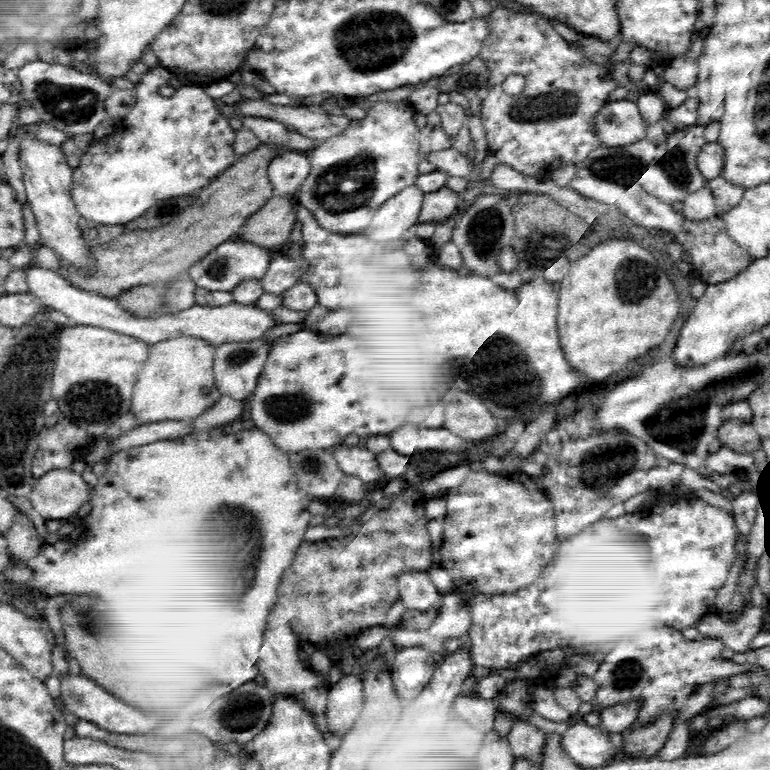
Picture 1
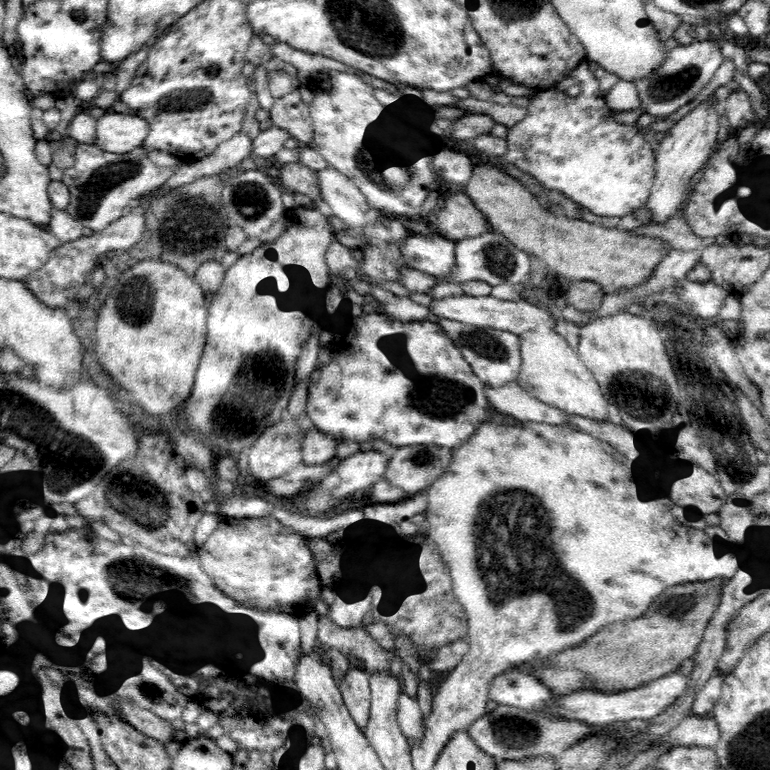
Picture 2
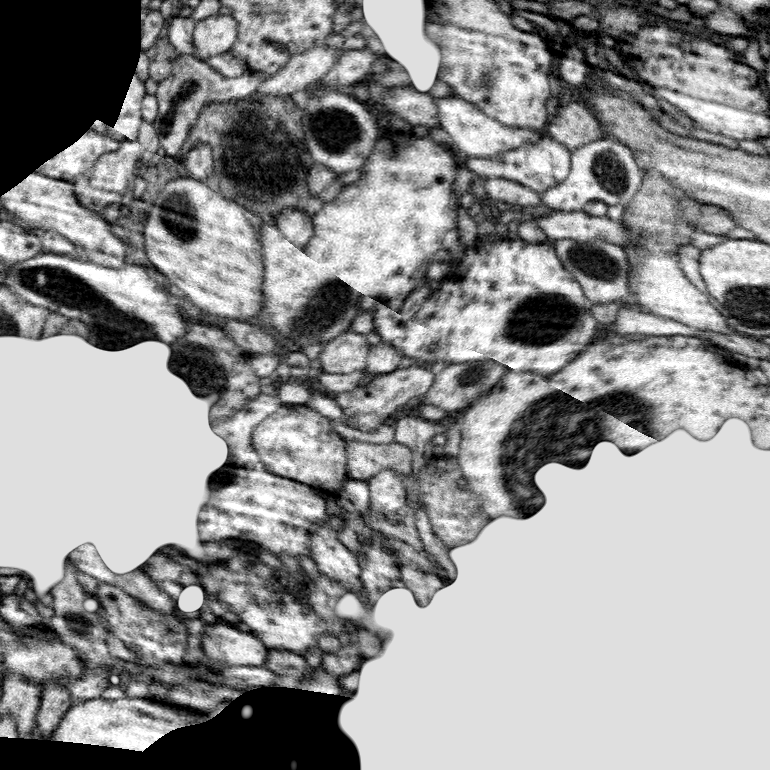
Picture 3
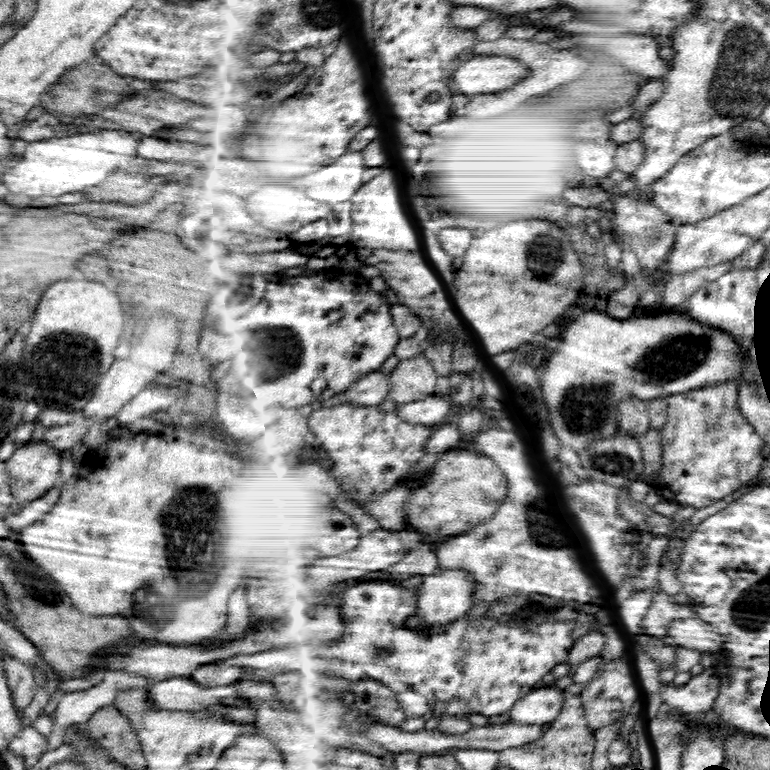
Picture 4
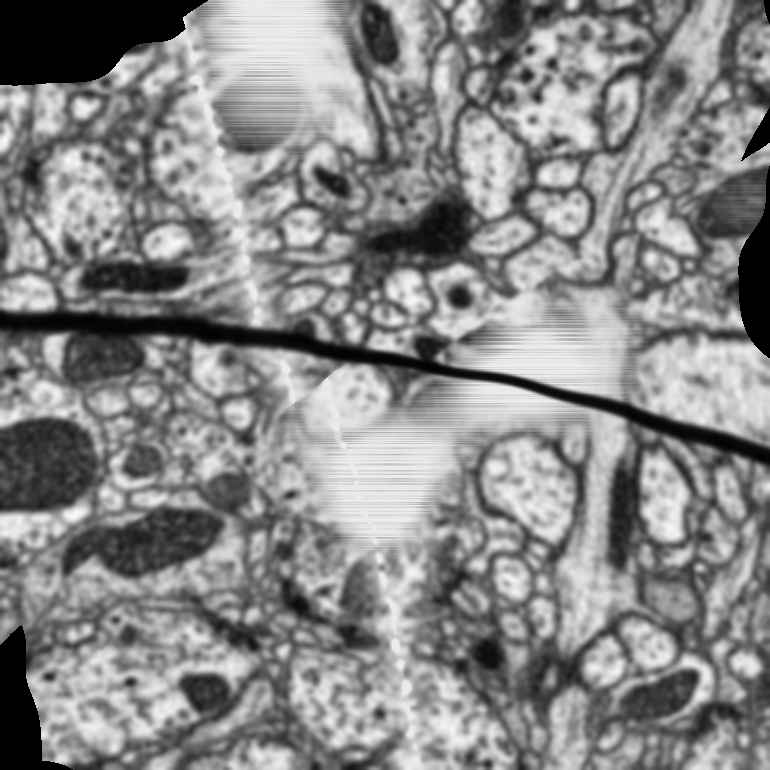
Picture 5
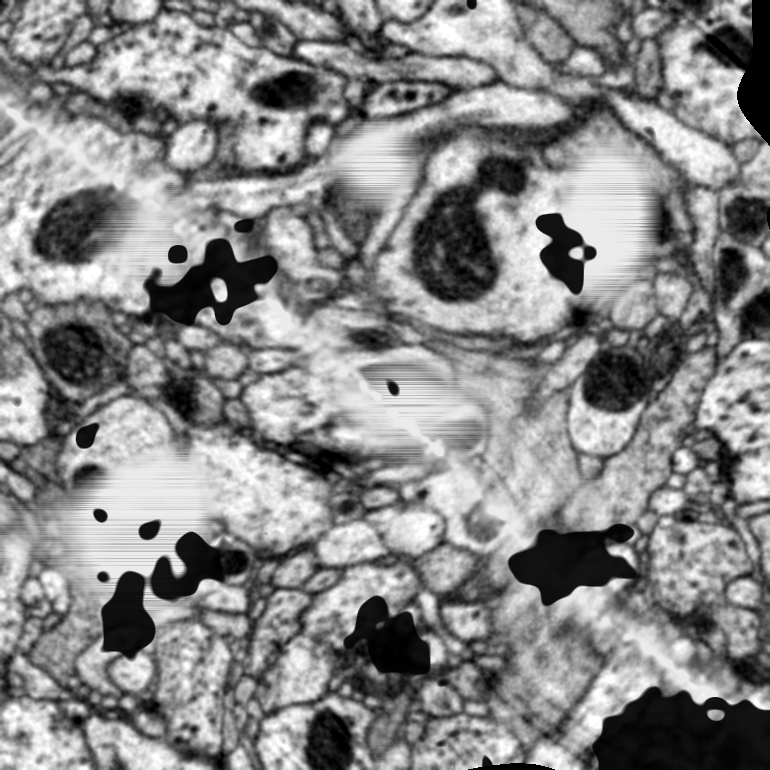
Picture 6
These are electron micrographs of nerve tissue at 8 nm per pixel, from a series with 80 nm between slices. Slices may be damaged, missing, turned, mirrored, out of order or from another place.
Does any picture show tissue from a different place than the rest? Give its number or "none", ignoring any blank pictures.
5

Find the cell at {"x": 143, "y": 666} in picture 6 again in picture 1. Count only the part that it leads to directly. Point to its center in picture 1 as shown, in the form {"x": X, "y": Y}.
{"x": 620, "y": 124}

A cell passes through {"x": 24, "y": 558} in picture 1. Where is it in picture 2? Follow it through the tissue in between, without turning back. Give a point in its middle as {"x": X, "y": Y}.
{"x": 736, "y": 522}

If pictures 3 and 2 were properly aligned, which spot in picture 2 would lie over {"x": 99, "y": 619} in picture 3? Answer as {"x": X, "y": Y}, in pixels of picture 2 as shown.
{"x": 90, "y": 740}

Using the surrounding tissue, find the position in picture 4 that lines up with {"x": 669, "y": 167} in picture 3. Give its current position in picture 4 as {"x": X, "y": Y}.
{"x": 141, "y": 222}

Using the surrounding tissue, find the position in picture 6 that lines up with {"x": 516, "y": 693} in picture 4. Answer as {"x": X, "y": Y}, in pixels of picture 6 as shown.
{"x": 152, "y": 24}

